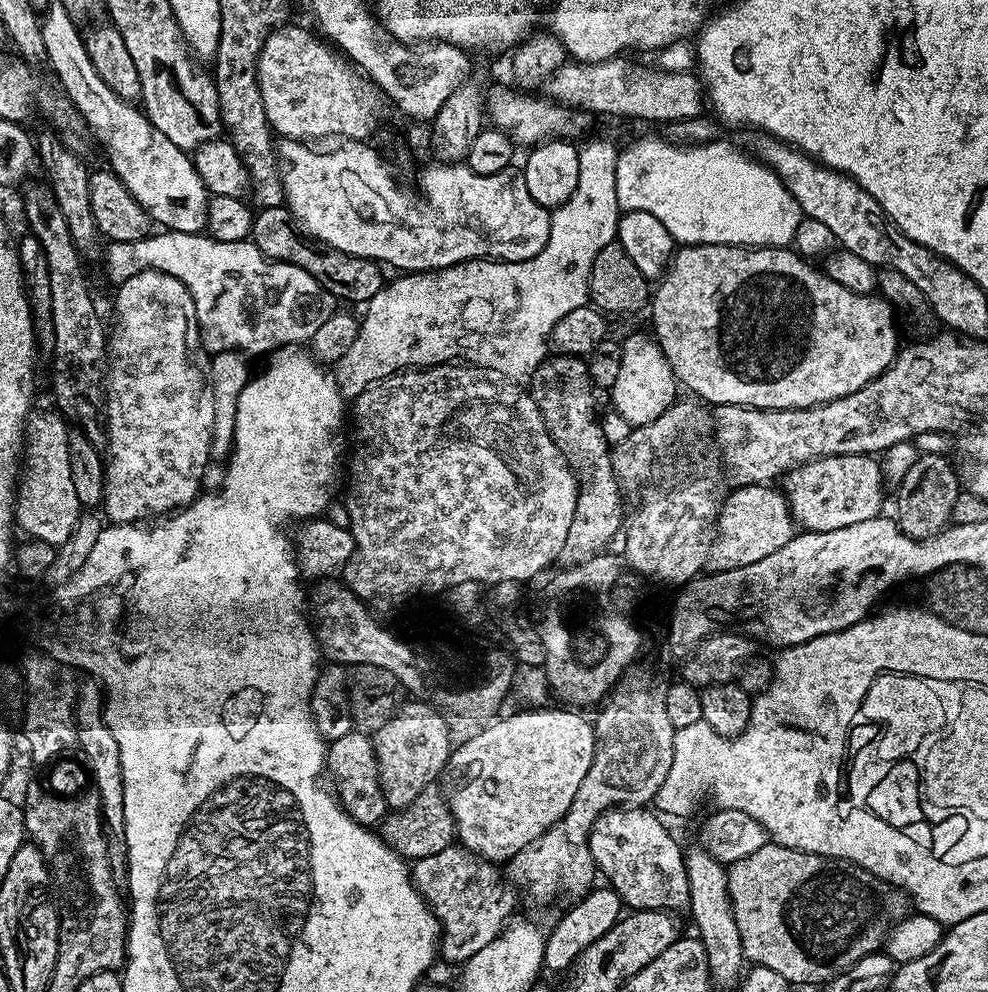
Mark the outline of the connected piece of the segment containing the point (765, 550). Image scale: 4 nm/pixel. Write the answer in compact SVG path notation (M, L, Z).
M747 484L731 491L724 496L714 525L718 556L732 568L748 568L763 560L775 561L787 552L794 539L794 521L783 491L772 484Z

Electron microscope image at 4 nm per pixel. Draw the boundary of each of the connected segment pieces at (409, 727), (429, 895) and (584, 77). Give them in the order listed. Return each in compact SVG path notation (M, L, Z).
M412 698L409 701L409 704L408 701L401 703L391 720L370 736L376 755L380 789L392 810L412 804L414 798L422 794L424 787L443 773L454 747L453 741L448 741L448 726L443 718L430 705L423 704L423 699Z
M453 846L438 854L430 854L430 858L422 858L411 865L412 883L416 885L421 899L428 904L428 909L435 914L436 921L440 924L442 935L438 945L439 955L443 959L445 956L455 966L463 965L465 960L478 954L478 950L490 946L490 942L494 942L494 938L504 931L513 915L511 912L516 906L516 896L500 881L496 868L495 863L472 855L463 846Z
M627 59L603 60L598 64L565 62L548 77L547 95L557 104L579 108L589 114L609 112L612 116L629 116L632 120L657 120L661 126L677 120L695 120L706 108L706 92L695 71L670 72L655 70L643 72L636 64L627 64Z

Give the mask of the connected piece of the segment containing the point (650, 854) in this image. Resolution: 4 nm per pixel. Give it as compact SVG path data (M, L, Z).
M617 806L597 818L588 835L588 849L596 863L599 875L605 876L607 887L613 888L620 896L621 905L632 910L662 910L673 914L683 913L690 905L690 886L684 869L685 853L680 844L668 833L668 828L643 807L626 808Z

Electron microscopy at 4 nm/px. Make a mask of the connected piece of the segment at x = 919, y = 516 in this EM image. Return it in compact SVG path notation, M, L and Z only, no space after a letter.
M921 452L914 466L910 466L906 478L895 489L896 513L894 519L901 530L915 540L929 540L953 523L952 511L956 505L956 493L961 491L962 480L956 477L948 465L948 458L938 453Z

